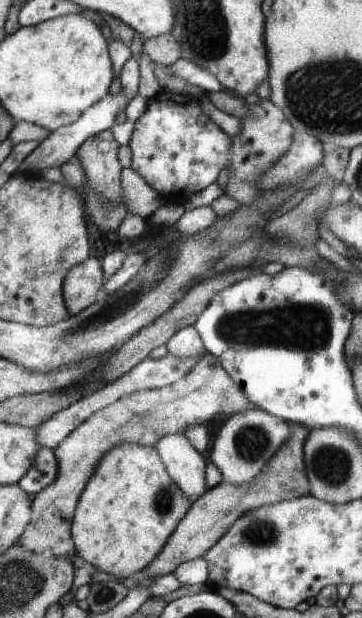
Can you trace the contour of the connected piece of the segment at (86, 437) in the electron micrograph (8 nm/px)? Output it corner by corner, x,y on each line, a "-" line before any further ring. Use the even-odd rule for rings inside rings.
205,352
187,374
170,385
161,388
137,391
123,395
112,403
93,411
55,449
59,459
58,477
42,491
39,491
32,504
32,521
18,545
50,556
67,556
76,553
73,538
73,523
78,499
88,485
88,477
95,469
96,461
105,451
117,443
137,443
155,447
164,434
180,434
193,425
208,425
214,415
230,418
241,411
255,410
256,404
247,399
238,384
228,375
216,356

